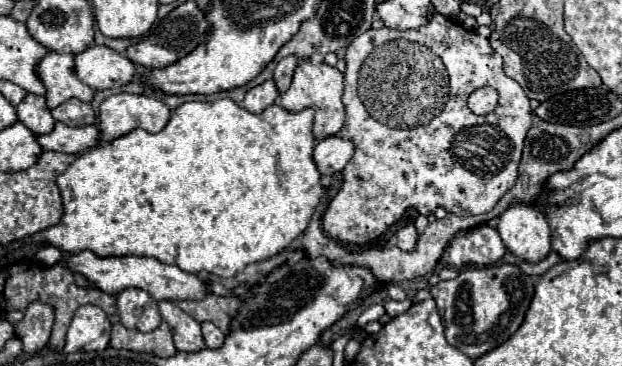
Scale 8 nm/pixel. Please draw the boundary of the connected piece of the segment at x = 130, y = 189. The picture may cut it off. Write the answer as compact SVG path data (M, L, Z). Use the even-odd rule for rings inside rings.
M222 98L216 102L184 102L182 106L176 108L176 114L170 116L168 124L160 132L150 134L142 128L134 128L130 134L124 134L112 142L102 142L102 144L90 148L88 152L84 152L80 158L76 158L76 162L72 162L68 166L68 170L64 174L60 174L56 180L60 186L60 192L62 192L64 218L60 220L60 224L34 234L32 240L34 242L48 240L56 248L70 252L70 254L78 254L82 250L92 250L98 256L126 256L126 254L152 256L156 260L160 260L162 264L174 264L174 266L182 268L184 272L192 272L192 274L210 272L210 274L216 274L222 278L236 276L248 264L266 260L266 258L282 252L286 246L290 246L290 242L294 238L298 238L308 228L310 218L322 198L320 172L312 158L312 152L316 146L312 124L314 124L312 108L306 108L300 112L288 112L282 106L272 104L262 114L252 114L252 112L240 108L230 98Z

